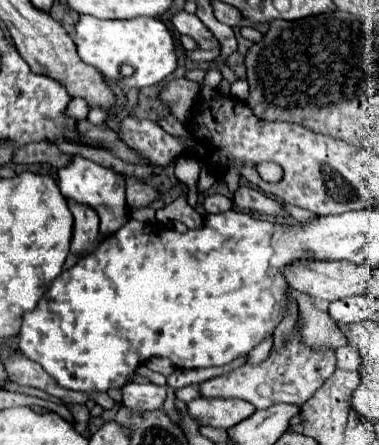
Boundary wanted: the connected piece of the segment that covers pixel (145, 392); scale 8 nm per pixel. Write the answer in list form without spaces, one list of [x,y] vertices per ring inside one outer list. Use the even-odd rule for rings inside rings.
[[[129,382],[121,388],[123,400],[121,404],[129,410],[139,410],[139,412],[147,412],[147,410],[157,410],[161,408],[165,396],[167,396],[167,388],[165,386],[155,386],[151,382],[147,384],[139,384],[139,382]]]

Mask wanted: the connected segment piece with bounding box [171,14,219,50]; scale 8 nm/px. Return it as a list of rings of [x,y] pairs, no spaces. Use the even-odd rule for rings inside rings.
[[[175,14],[171,18],[173,26],[177,28],[179,34],[187,34],[197,42],[197,48],[201,50],[213,50],[219,48],[219,40],[211,34],[211,30],[197,18],[197,16],[189,16],[189,14]]]

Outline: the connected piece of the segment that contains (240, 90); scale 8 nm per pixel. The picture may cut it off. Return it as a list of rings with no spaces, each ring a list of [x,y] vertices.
[[[238,79],[231,85],[230,95],[242,102],[246,102],[249,96],[249,85],[246,80]]]

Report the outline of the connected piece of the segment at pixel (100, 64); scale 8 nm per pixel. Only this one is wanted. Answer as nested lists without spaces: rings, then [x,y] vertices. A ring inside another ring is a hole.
[[[89,14],[79,16],[75,26],[75,46],[81,60],[95,66],[107,80],[123,82],[133,88],[145,88],[159,84],[177,68],[177,58],[173,52],[173,38],[167,26],[159,18],[135,18],[135,20],[101,20]],[[123,64],[133,66],[131,76],[121,76],[119,68]]]

